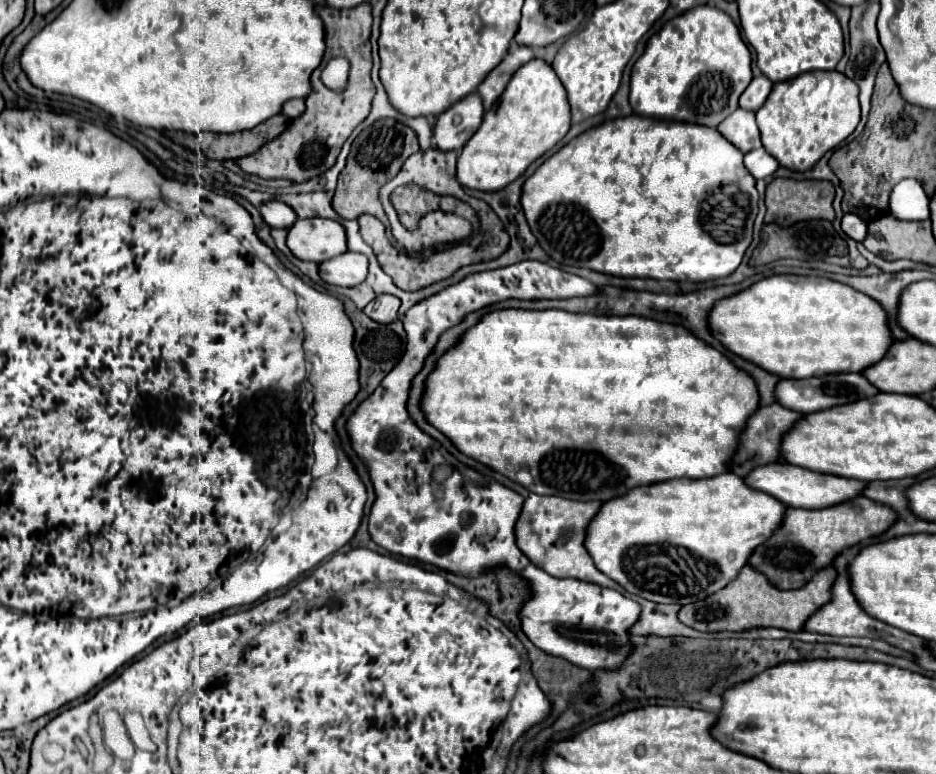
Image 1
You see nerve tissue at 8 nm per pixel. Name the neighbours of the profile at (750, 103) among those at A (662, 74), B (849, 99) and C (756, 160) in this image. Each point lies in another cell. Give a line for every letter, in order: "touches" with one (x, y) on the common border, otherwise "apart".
A: touches (743, 91)
B: touches (766, 98)
C: apart

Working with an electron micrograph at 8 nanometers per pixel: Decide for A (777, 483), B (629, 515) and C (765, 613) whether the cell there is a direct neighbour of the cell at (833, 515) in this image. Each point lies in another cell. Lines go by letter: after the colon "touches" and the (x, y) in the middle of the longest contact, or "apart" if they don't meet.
A: touches (822, 506)
B: touches (767, 537)
C: touches (779, 587)

